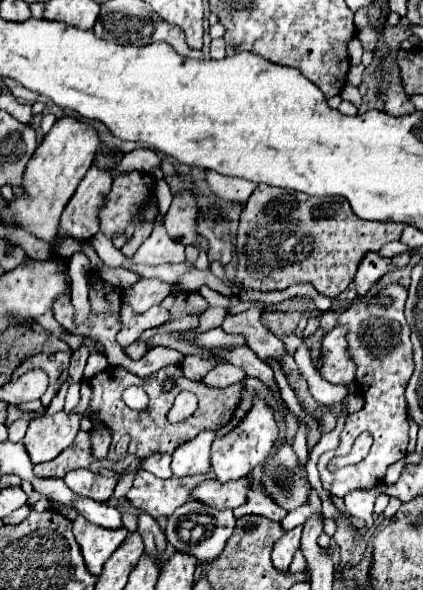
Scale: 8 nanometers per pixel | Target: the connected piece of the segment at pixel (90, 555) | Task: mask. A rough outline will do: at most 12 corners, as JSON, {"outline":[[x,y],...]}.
{"outline":[[83,516],[73,520],[85,566],[101,574],[103,564],[129,534],[99,528]]}

